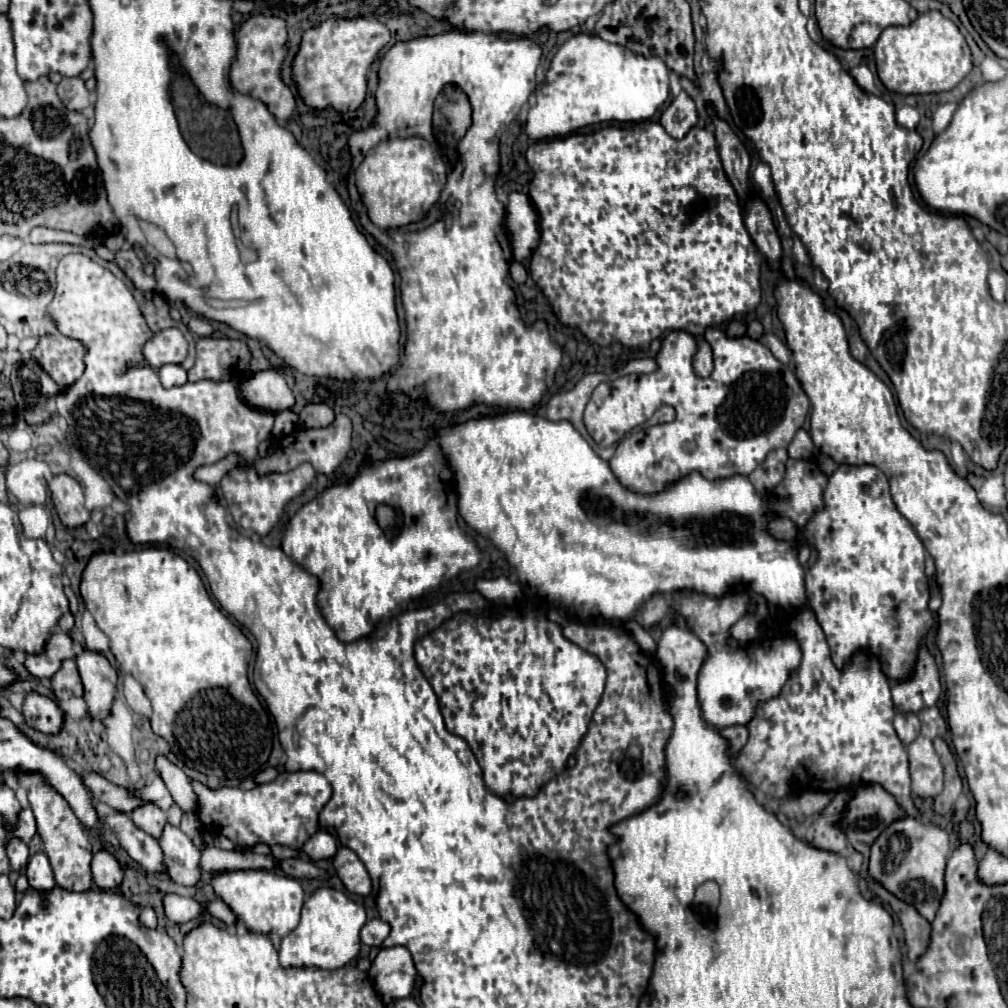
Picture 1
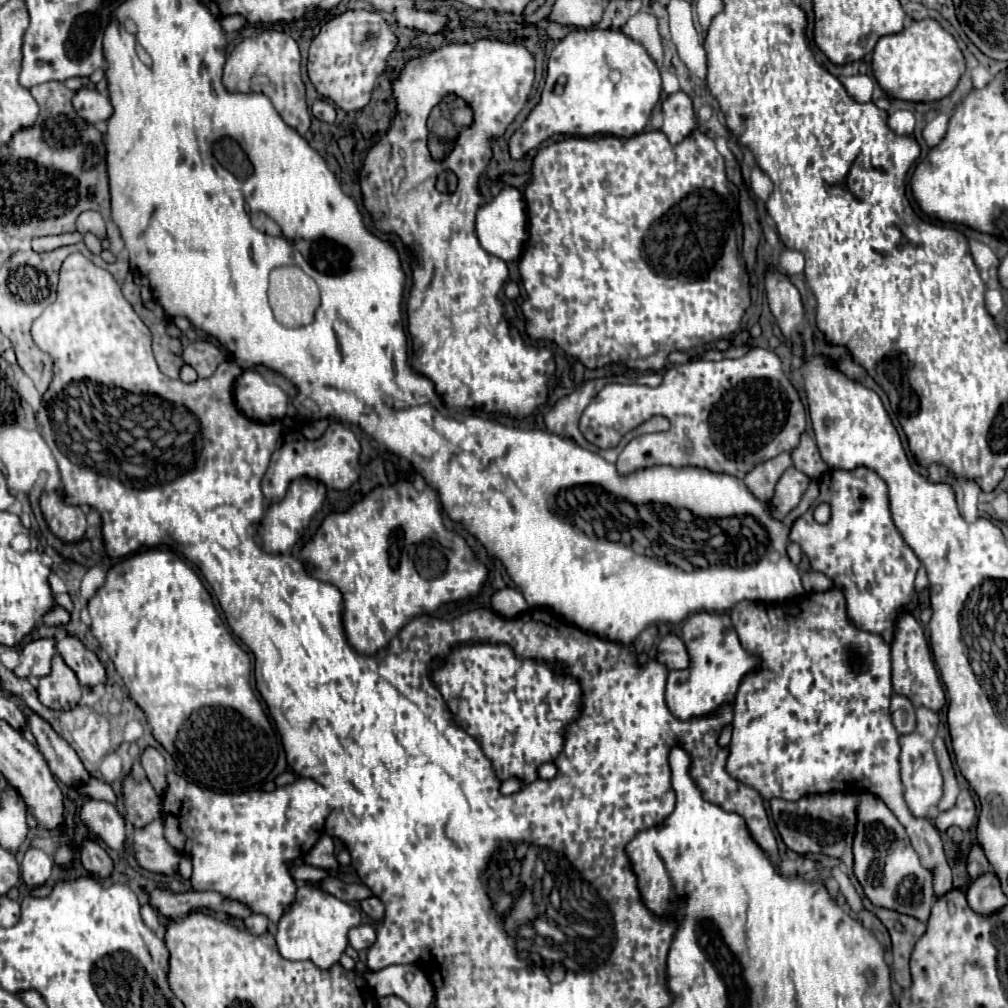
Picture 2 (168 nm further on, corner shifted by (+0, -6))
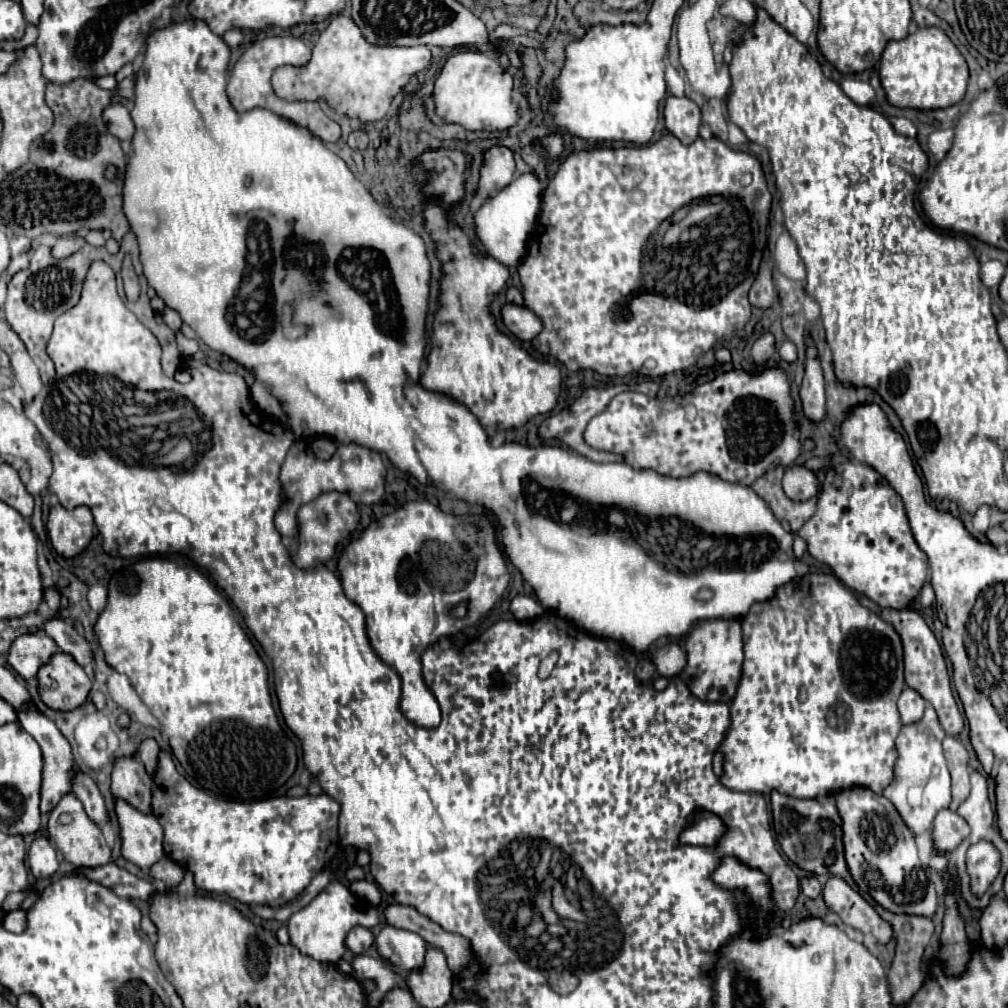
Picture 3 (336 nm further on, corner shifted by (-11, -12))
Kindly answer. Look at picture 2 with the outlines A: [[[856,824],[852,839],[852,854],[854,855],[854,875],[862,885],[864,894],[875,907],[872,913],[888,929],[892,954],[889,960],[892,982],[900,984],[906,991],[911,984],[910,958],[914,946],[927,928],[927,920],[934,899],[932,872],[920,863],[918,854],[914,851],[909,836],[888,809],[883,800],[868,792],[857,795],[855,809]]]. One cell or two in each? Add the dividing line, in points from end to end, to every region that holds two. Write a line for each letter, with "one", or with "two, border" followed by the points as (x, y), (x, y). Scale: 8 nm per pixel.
A: two, border (881, 908), (885, 907), (906, 913), (926, 923)

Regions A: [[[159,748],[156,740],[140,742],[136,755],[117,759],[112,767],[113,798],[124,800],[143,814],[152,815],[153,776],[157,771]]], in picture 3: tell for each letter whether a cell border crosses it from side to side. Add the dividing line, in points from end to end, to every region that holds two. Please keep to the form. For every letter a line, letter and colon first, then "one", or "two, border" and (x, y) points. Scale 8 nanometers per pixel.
A: two, border (137, 754), (146, 772), (151, 777)

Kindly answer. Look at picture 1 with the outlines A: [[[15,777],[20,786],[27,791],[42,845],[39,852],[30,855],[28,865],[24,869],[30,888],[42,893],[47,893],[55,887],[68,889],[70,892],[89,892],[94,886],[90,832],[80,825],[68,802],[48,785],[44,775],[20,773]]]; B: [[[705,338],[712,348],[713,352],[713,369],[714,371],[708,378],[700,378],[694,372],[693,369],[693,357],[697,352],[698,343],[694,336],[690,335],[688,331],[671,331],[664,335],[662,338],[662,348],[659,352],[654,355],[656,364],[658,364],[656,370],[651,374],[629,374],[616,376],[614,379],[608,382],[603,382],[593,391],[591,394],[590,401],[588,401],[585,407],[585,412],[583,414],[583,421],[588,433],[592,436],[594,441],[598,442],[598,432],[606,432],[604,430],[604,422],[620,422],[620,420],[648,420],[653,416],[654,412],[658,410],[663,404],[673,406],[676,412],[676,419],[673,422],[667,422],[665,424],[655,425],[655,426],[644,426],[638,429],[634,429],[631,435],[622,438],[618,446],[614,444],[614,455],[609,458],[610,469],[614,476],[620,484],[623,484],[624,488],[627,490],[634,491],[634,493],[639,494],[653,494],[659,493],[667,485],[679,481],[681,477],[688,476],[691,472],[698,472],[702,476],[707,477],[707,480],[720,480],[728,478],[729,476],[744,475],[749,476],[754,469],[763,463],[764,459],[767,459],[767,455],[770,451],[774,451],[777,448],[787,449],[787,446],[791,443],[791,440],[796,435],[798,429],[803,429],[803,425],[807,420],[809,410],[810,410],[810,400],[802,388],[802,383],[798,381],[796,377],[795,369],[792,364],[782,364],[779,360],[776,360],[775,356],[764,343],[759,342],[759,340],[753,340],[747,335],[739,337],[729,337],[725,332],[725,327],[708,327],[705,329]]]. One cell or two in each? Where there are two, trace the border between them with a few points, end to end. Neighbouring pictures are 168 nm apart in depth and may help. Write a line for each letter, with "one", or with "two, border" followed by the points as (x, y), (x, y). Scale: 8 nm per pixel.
A: two, border (41, 848), (50, 864), (57, 886)
B: one

